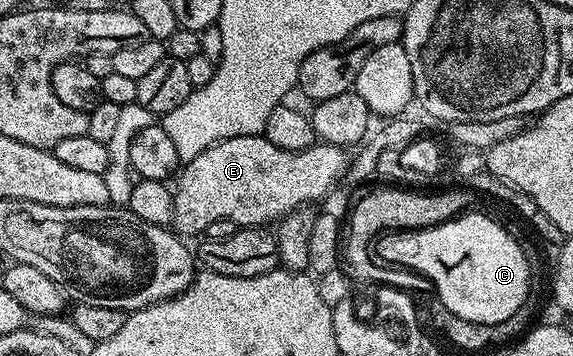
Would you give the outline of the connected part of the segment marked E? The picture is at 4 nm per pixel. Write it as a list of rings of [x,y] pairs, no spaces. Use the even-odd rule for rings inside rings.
[[[265,134],[260,135],[241,135],[240,137],[232,137],[225,139],[219,143],[213,143],[208,149],[204,149],[204,153],[200,153],[196,157],[185,160],[184,166],[177,172],[176,180],[178,184],[173,184],[172,190],[174,193],[174,222],[172,224],[173,230],[179,236],[187,237],[186,235],[199,235],[201,236],[208,229],[208,225],[213,225],[216,221],[224,221],[230,219],[236,224],[238,228],[243,227],[262,227],[266,222],[271,225],[277,224],[279,221],[286,218],[287,215],[293,215],[295,211],[305,208],[306,203],[314,203],[317,199],[322,199],[338,182],[341,181],[342,175],[347,174],[348,171],[348,155],[347,152],[341,147],[332,147],[321,141],[314,144],[304,151],[289,151],[288,149],[276,149],[276,145],[272,145],[272,141],[268,141]]]

